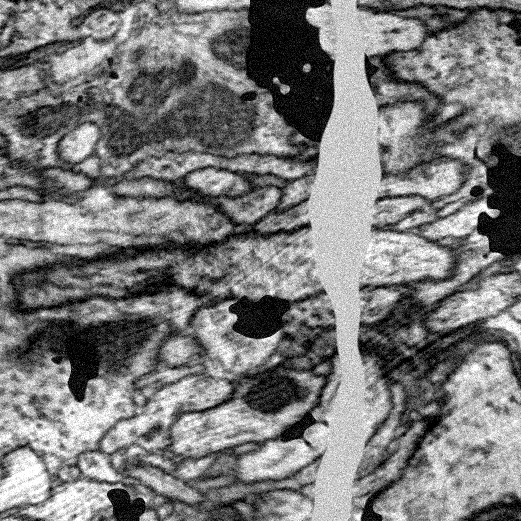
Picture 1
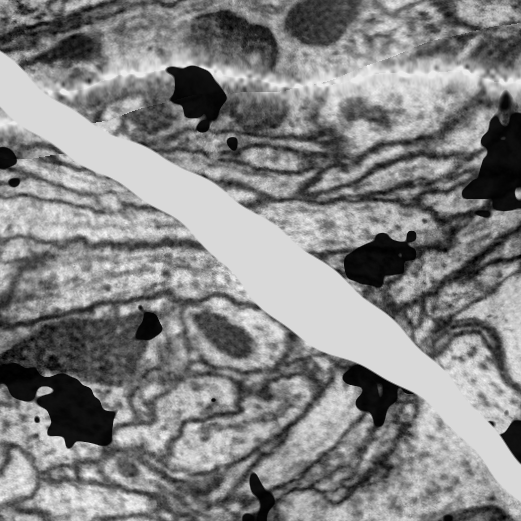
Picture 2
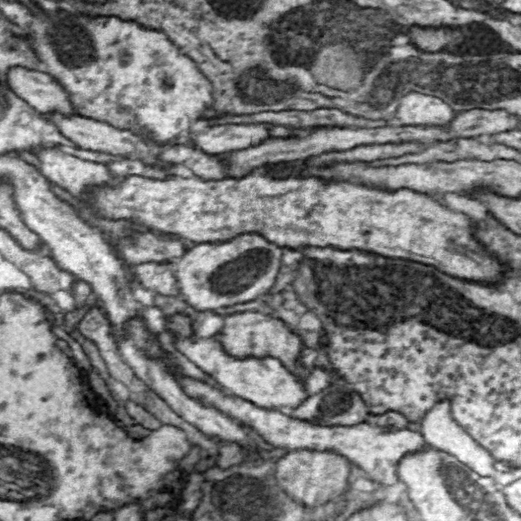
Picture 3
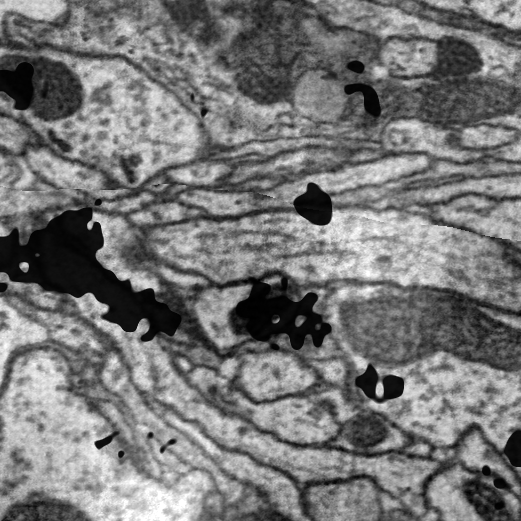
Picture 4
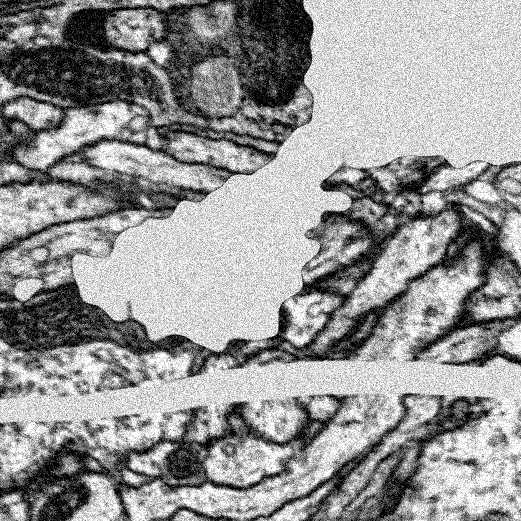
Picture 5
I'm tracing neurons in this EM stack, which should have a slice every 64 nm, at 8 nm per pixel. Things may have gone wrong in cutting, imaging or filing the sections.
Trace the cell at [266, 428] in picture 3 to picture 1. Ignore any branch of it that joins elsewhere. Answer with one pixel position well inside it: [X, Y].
[68, 507]

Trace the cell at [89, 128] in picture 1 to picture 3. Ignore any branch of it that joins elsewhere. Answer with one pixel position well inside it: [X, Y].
[416, 109]

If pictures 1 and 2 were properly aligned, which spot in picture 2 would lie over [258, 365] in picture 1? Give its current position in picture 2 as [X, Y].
[254, 364]

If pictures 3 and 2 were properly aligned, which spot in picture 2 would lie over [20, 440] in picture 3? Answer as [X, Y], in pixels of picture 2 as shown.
[461, 504]

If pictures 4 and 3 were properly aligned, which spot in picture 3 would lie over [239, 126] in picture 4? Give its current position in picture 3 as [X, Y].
[256, 93]

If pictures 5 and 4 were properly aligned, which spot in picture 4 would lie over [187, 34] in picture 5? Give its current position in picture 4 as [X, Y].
[354, 54]

